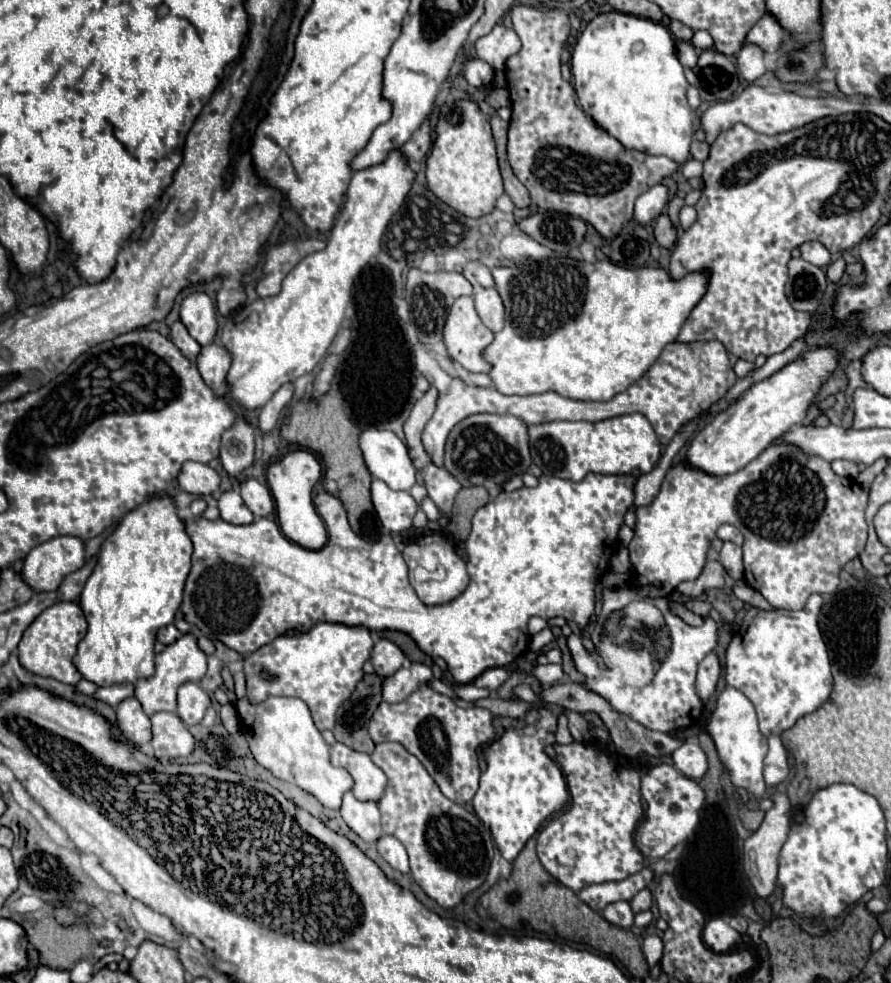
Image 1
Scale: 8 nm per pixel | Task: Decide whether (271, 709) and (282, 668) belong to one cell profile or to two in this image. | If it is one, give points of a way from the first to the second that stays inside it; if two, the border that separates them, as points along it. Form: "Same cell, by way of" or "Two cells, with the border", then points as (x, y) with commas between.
Two cells, with the border (246, 698), (251, 705), (260, 705), (272, 696), (298, 697), (307, 704), (315, 727), (320, 731)

